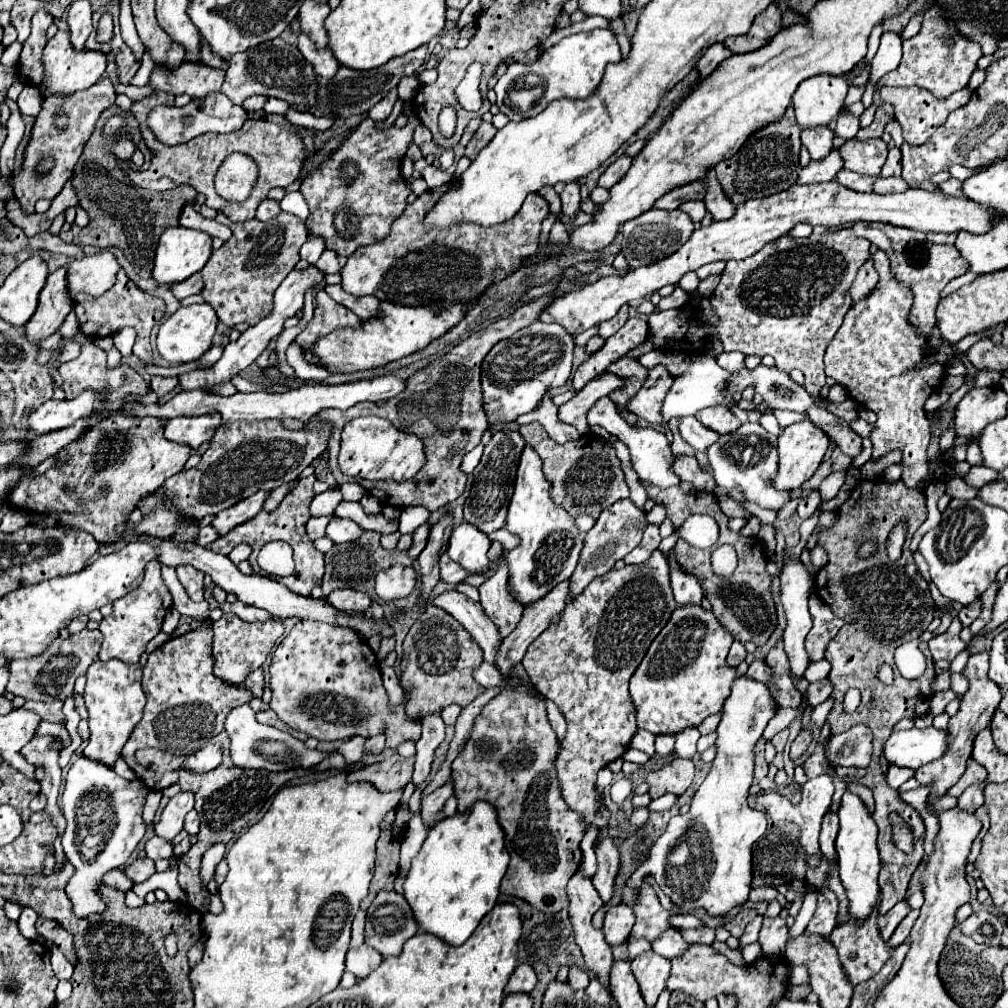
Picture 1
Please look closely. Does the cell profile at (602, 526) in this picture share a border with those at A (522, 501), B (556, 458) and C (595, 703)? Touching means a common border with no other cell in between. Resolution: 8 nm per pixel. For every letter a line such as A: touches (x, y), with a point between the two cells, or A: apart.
A: touches (579, 557)
B: touches (610, 506)
C: touches (593, 580)

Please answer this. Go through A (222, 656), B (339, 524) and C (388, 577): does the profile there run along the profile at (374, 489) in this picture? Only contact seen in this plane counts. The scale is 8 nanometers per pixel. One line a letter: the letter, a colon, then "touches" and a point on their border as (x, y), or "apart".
A: apart
B: apart
C: apart

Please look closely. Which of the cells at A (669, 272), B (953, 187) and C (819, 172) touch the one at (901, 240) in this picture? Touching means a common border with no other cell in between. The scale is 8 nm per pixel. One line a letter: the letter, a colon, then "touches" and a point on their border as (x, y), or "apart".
A: touches (890, 224)
B: apart
C: apart

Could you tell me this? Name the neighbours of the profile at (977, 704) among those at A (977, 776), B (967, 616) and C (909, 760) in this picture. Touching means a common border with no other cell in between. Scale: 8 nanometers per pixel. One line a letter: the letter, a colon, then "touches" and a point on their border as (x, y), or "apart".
A: touches (961, 776)
B: apart
C: touches (943, 754)

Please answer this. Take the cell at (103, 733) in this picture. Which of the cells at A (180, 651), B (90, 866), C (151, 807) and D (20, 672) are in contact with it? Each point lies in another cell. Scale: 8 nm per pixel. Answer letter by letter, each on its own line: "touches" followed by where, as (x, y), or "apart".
A: touches (142, 711)
B: touches (96, 760)
C: apart
D: touches (89, 666)

